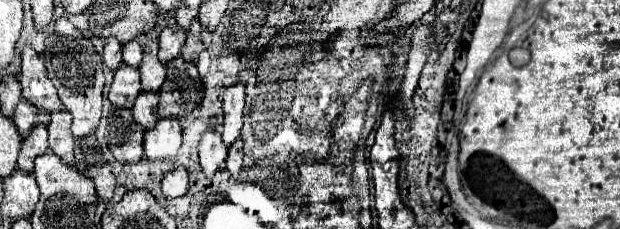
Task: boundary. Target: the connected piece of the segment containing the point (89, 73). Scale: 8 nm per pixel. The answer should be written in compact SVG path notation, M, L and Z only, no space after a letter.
M59 17L53 21L51 33L45 41L45 67L49 79L57 87L61 103L73 115L73 125L71 125L73 137L85 137L93 133L102 115L103 85L105 85L103 63L91 39L85 37L67 17Z

